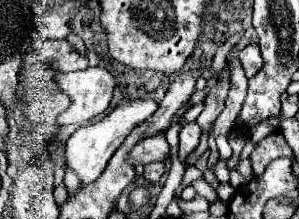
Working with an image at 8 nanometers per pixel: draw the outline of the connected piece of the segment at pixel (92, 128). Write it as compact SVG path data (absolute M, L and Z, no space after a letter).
M123 99L107 117L95 121L93 125L85 125L79 127L67 141L67 151L65 151L65 159L67 165L71 169L75 169L77 177L85 183L95 181L101 171L105 169L107 161L111 159L111 155L117 151L117 147L121 147L121 143L125 141L125 137L133 131L133 127L137 127L139 123L147 121L153 113L157 111L157 103L153 99L149 101L141 101L141 99Z

